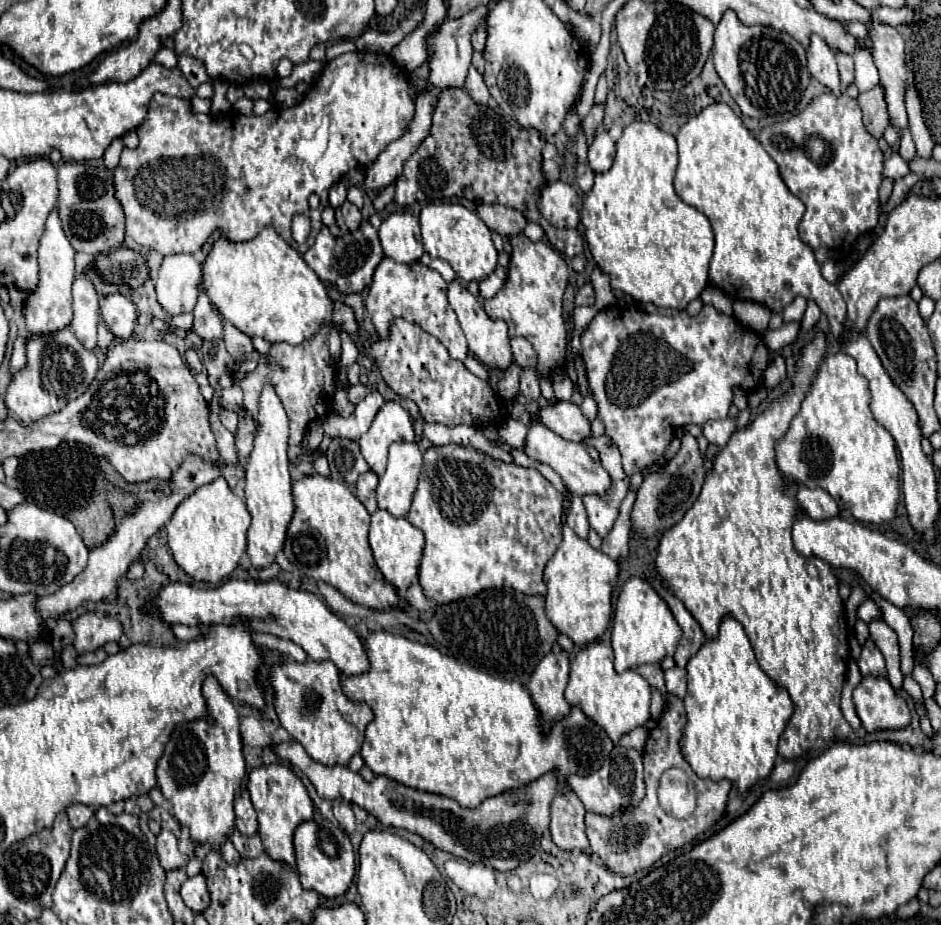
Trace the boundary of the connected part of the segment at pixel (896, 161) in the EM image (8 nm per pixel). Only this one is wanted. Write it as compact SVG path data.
M894 152L886 162L884 162L884 176L888 176L888 178L902 178L902 176L906 176L906 174L910 174L912 170L910 170L910 166L908 166L908 162L898 154L898 152Z

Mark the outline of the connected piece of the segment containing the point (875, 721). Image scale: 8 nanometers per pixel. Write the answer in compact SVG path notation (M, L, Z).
M864 676L854 688L852 700L866 732L906 728L912 720L906 698L892 688L886 676Z

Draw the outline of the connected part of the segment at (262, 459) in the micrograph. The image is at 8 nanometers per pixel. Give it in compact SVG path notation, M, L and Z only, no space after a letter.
M266 386L260 394L258 412L258 436L254 440L254 450L248 456L246 470L246 504L252 514L252 524L248 528L248 548L246 554L256 570L270 566L276 554L284 548L286 530L294 514L292 502L292 480L288 472L288 416L282 402L274 394L272 386Z

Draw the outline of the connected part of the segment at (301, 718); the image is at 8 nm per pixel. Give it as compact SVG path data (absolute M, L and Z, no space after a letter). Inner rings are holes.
M284 660L270 668L268 680L274 688L274 710L282 728L286 728L316 762L324 766L346 766L360 750L364 730L374 716L366 704L354 704L342 694L338 668L328 660L306 660L302 664Z

